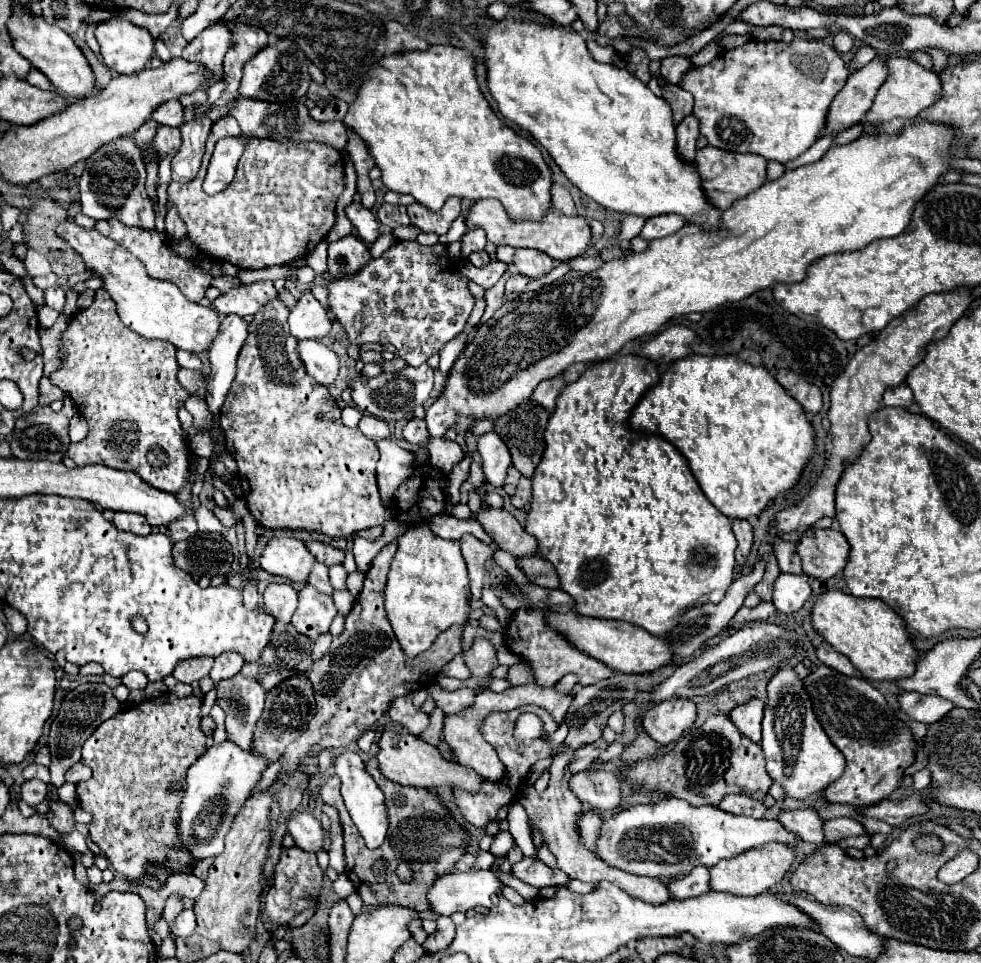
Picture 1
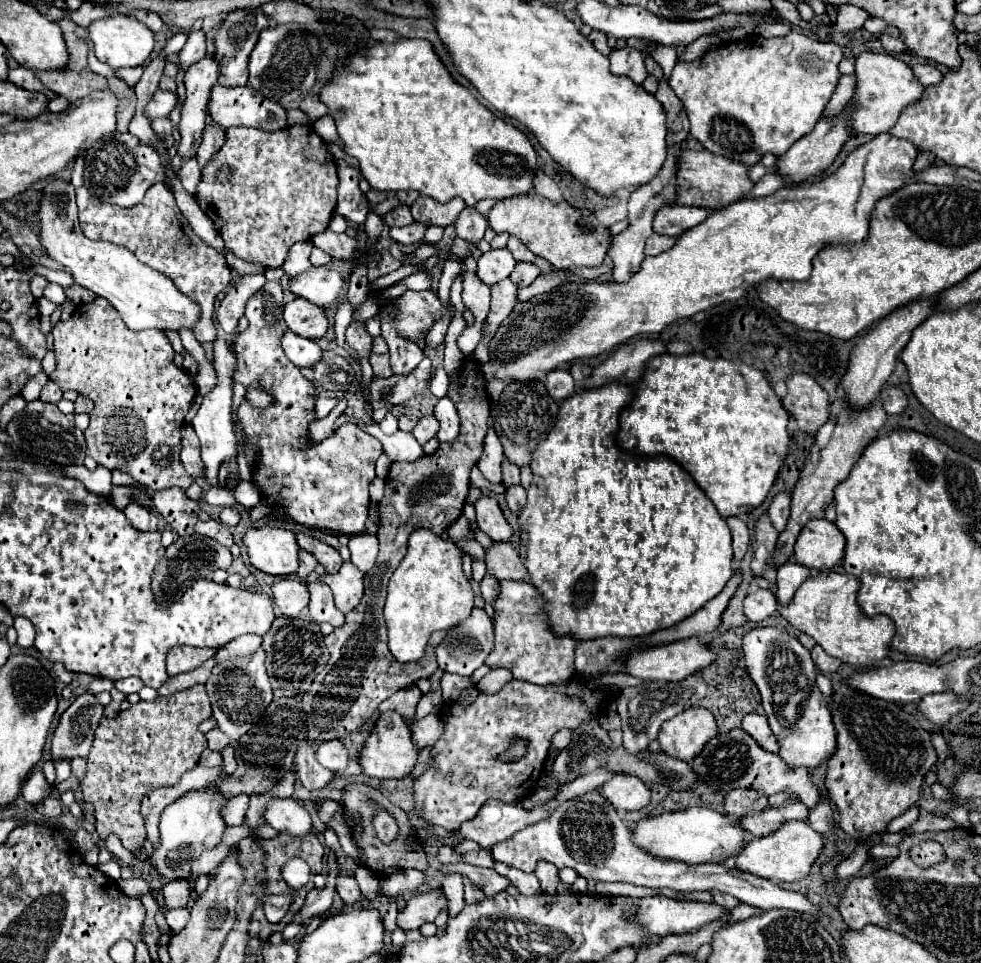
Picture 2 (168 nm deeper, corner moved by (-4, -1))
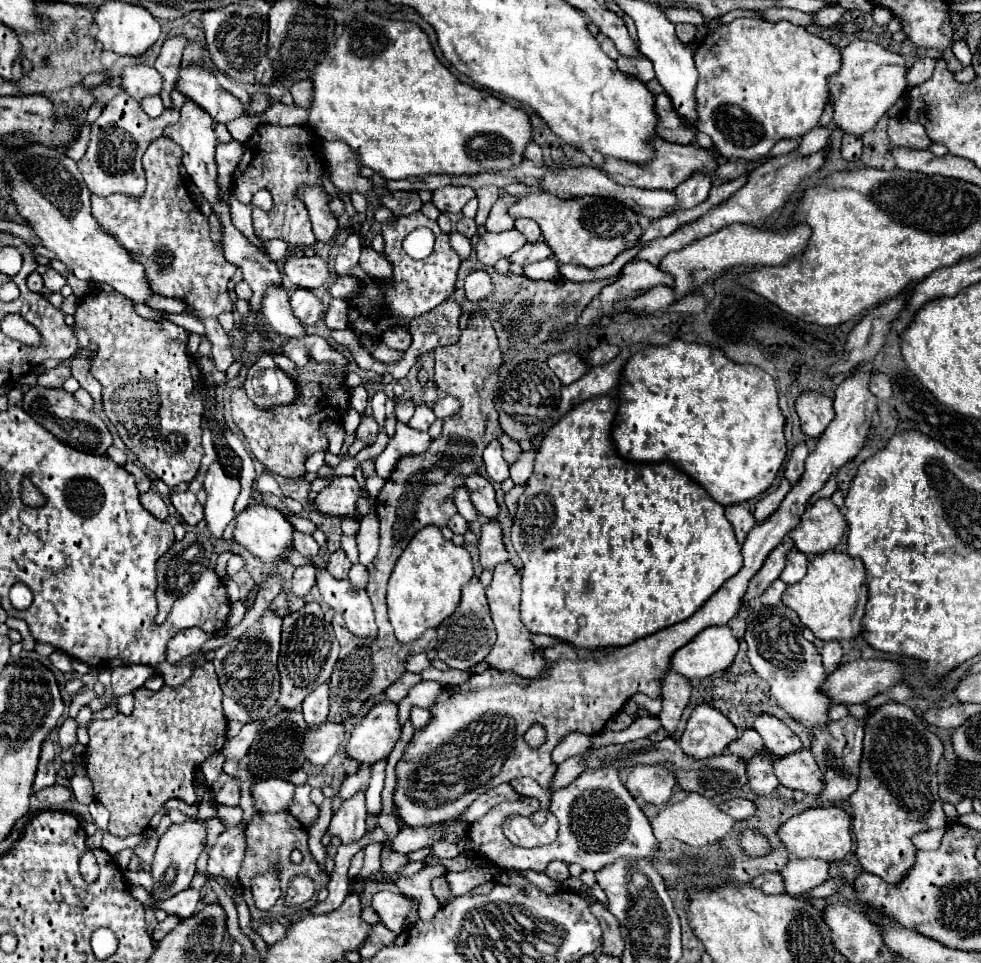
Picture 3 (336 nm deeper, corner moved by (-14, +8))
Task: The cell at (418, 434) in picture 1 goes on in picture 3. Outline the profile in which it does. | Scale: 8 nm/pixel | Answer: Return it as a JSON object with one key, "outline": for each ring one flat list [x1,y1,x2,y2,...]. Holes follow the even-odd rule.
{"outline":[[396,400,394,414,396,414,398,422,408,422,414,414,414,402,412,400]]}

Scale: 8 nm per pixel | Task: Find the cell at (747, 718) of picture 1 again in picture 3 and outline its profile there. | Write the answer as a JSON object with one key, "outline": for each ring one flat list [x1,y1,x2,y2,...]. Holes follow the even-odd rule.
{"outline":[[762,714,754,722,756,732,762,736,766,750,772,754,772,758,788,756,792,752,798,752,802,748,800,738,778,718]]}

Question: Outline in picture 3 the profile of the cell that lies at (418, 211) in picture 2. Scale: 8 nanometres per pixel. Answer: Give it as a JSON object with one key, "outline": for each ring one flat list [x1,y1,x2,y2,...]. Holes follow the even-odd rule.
{"outline":[[446,186,446,188,440,188,440,190,434,190,434,196,432,196,432,202,436,204,436,208,444,214,458,214,462,212,462,206,474,198,476,192,468,186]]}

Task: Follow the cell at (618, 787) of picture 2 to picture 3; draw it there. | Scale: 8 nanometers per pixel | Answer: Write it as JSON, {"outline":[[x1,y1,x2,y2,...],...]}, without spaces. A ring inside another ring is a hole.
{"outline":[[634,766,626,780,628,792,650,804,666,804,676,788,676,776,660,766]]}

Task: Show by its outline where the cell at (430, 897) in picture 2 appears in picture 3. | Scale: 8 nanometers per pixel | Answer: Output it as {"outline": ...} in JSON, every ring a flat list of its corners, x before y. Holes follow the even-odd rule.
{"outline":[[378,892,372,898,372,910,378,914,380,924,384,924,388,930,394,934,400,934,404,928,404,920,408,910,414,906,418,908,418,902,410,902,402,894,392,894,392,892]]}

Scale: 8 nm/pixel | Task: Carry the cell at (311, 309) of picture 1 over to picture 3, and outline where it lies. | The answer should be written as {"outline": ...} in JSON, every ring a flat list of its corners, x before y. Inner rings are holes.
{"outline":[[298,288,290,296,290,306,292,306,294,316,304,326,310,326,310,324,320,322,322,316,324,316,324,312,326,312,326,306,310,290,304,290,304,288]]}

